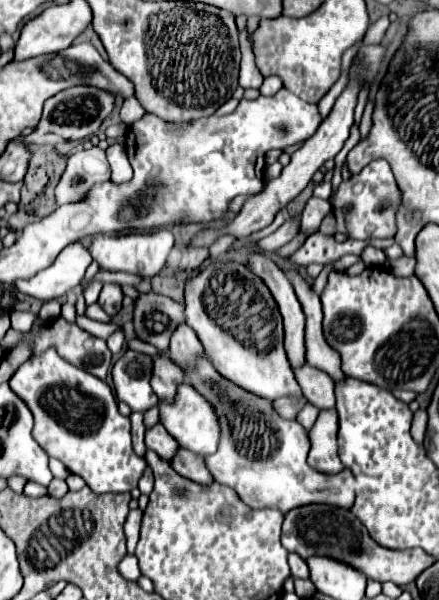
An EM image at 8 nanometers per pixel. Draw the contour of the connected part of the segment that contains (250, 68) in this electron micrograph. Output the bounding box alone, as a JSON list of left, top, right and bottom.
[239,29,263,89]

